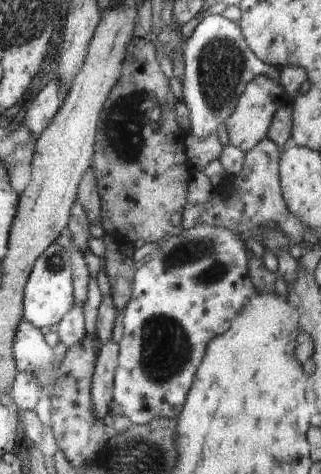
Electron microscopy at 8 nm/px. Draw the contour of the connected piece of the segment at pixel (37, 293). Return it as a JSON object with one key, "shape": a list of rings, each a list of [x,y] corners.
{"shape":[[[58,242],[53,243],[33,264],[32,274],[29,276],[29,284],[25,288],[26,320],[37,329],[42,328],[42,326],[55,329],[56,325],[61,322],[64,316],[76,304],[76,290],[73,288],[74,278],[76,278],[76,274],[73,272],[72,257],[69,255],[69,252],[63,249]]]}

